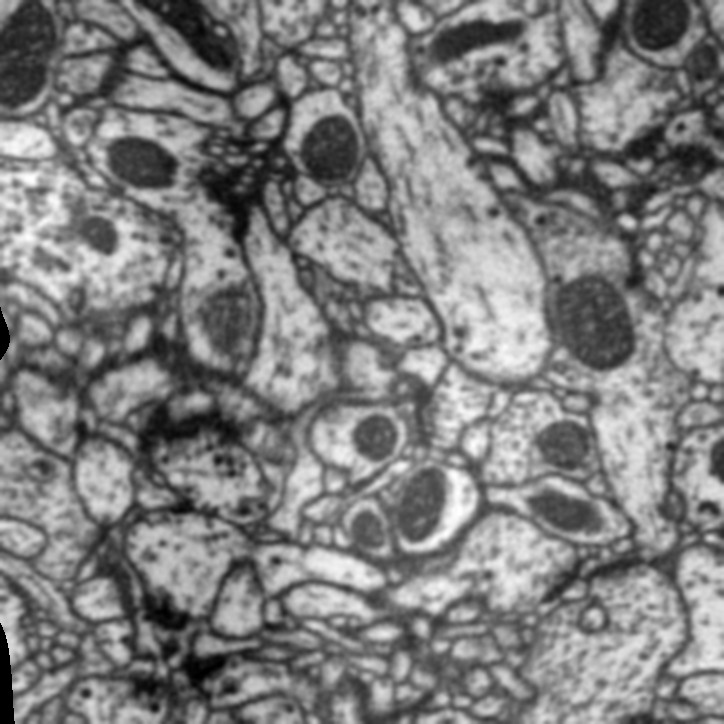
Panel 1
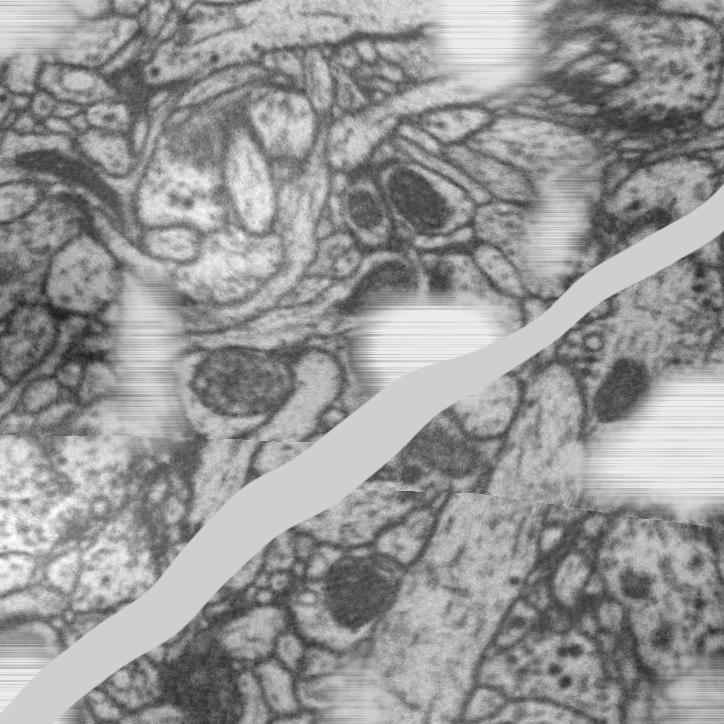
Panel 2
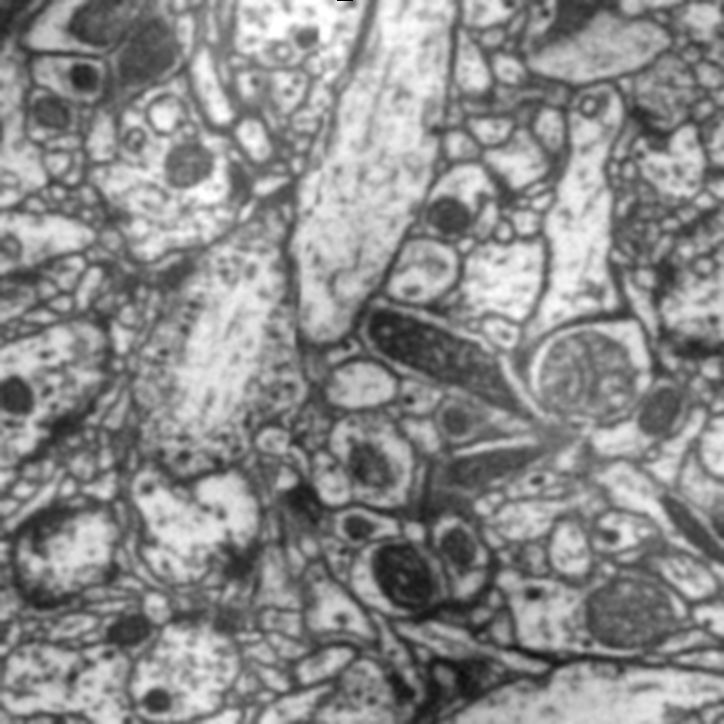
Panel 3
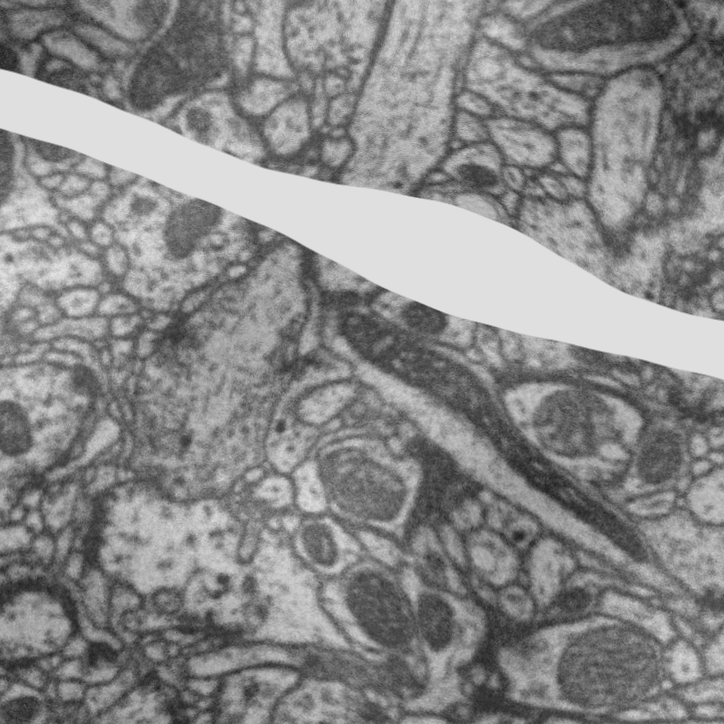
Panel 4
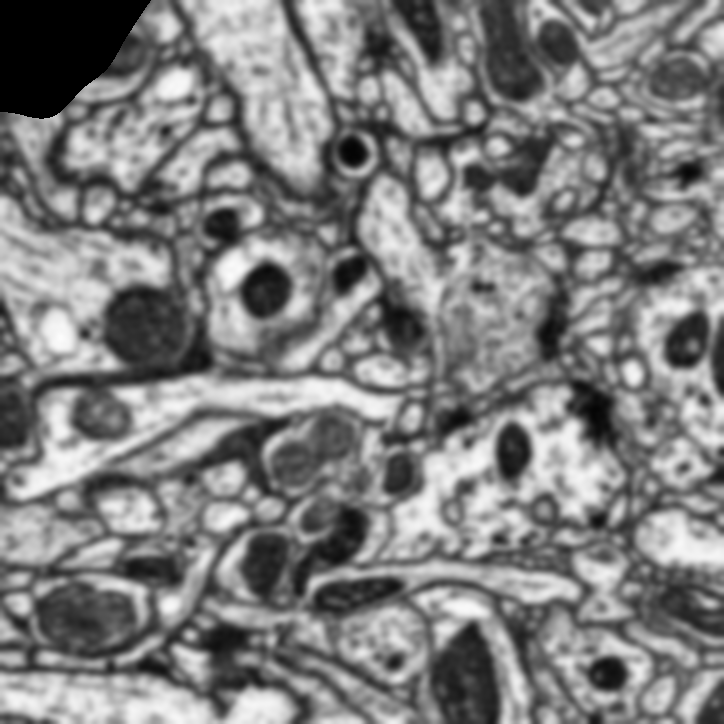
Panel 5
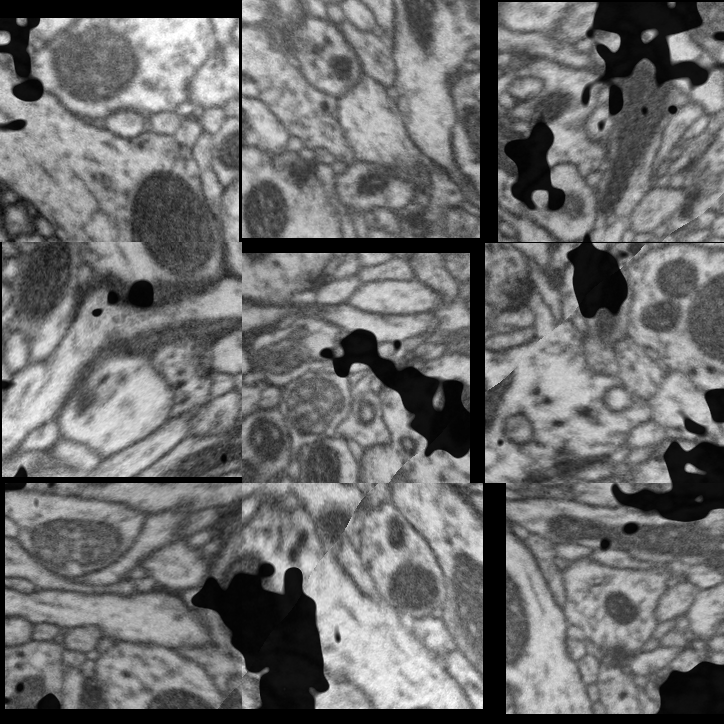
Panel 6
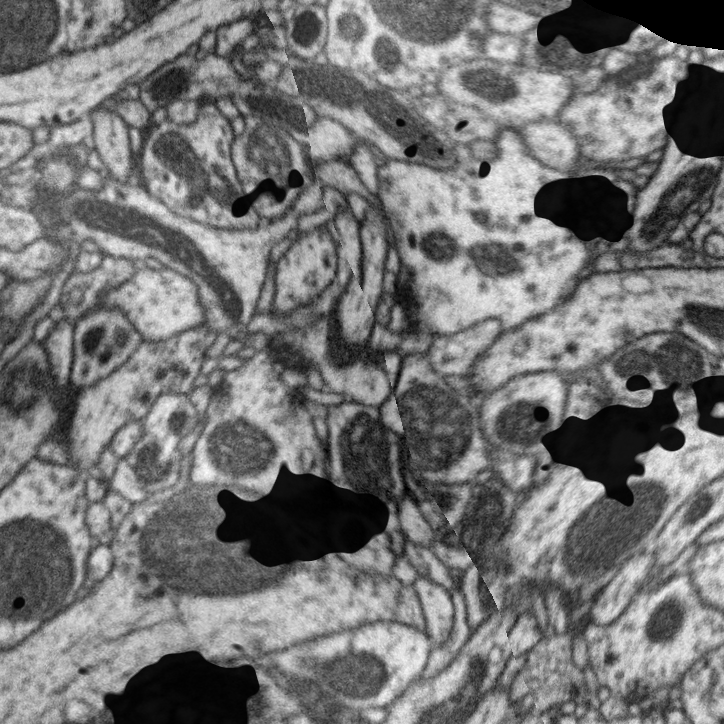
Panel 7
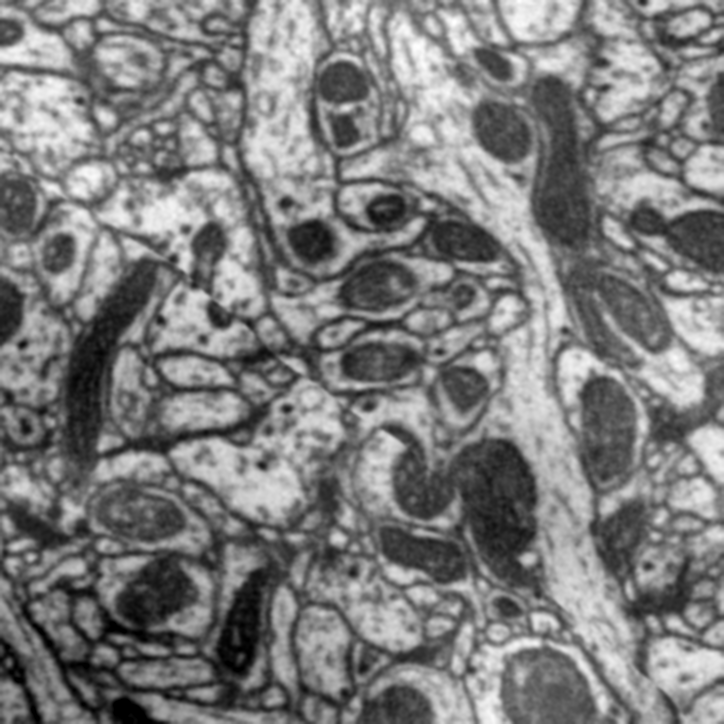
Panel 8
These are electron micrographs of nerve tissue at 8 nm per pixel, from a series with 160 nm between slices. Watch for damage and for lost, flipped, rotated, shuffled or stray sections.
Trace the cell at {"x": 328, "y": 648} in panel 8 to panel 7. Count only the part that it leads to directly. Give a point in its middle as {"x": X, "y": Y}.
{"x": 161, "y": 303}

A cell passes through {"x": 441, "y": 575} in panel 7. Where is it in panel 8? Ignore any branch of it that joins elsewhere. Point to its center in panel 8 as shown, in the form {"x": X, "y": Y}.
{"x": 444, "y": 344}

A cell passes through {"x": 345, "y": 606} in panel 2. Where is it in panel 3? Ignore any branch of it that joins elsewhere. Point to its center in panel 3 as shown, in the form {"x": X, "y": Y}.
{"x": 455, "y": 198}

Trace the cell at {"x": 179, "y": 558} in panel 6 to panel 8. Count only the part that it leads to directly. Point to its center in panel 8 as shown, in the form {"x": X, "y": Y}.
{"x": 612, "y": 228}

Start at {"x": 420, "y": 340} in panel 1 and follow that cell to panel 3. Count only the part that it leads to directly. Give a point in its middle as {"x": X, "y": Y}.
{"x": 362, "y": 385}

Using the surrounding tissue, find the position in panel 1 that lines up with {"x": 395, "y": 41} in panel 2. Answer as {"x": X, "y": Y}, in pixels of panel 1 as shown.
{"x": 429, "y": 685}

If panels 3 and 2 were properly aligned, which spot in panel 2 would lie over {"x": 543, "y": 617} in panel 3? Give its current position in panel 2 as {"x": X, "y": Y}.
{"x": 282, "y": 143}

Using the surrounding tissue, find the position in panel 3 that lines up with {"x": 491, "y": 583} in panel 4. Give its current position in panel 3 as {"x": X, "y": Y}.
{"x": 511, "y": 531}

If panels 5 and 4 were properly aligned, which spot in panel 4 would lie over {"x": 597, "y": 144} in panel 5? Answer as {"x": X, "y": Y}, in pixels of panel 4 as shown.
{"x": 119, "y": 207}

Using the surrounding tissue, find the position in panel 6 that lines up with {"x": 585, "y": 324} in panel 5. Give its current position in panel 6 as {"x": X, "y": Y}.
{"x": 556, "y": 312}

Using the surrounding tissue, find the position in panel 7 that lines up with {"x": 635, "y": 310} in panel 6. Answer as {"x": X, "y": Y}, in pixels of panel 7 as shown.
{"x": 381, "y": 83}

